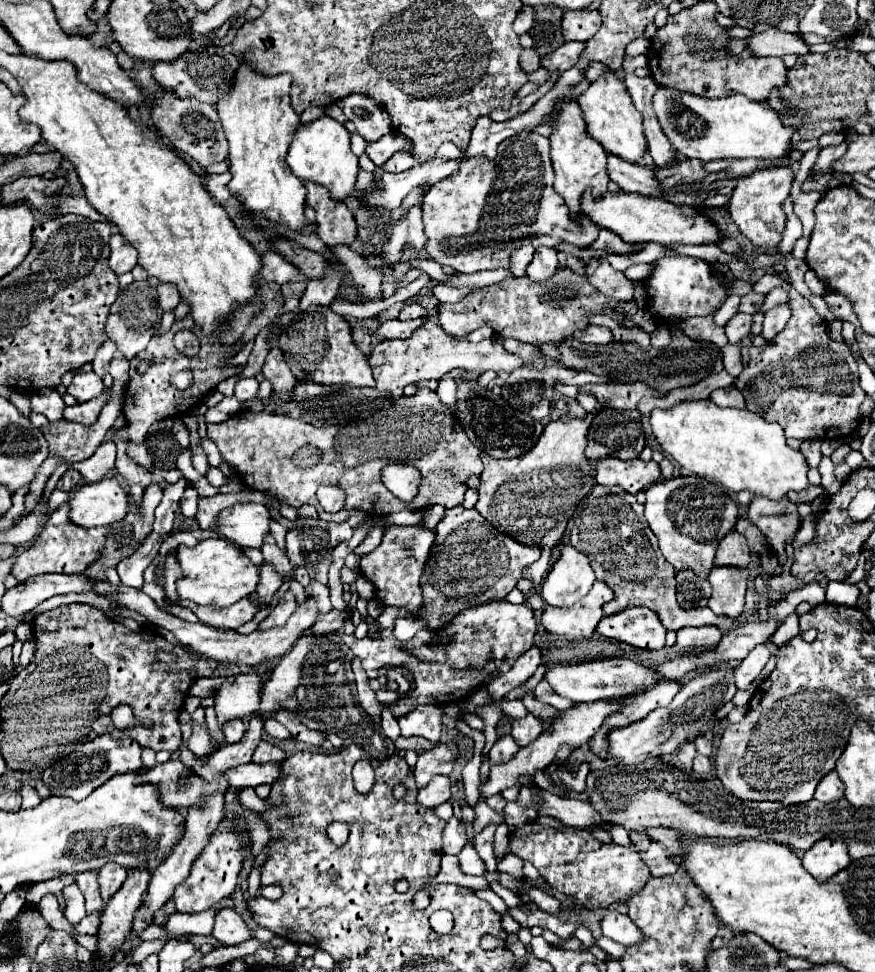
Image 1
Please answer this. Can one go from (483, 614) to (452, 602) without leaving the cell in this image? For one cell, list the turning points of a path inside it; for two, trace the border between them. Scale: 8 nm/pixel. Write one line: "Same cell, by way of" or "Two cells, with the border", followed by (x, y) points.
Two cells, with the border (426, 628), (431, 632), (441, 632), (442, 629), (453, 624), (454, 617), (457, 617), (464, 609), (483, 605), (488, 601), (504, 600)

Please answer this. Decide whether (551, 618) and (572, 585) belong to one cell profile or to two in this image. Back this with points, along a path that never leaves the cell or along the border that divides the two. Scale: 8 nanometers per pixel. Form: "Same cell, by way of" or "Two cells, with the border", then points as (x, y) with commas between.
Two cells, with the border (546, 604), (551, 605), (553, 608), (570, 608), (572, 605), (575, 605), (578, 601), (581, 601), (592, 590), (593, 584), (597, 580)

